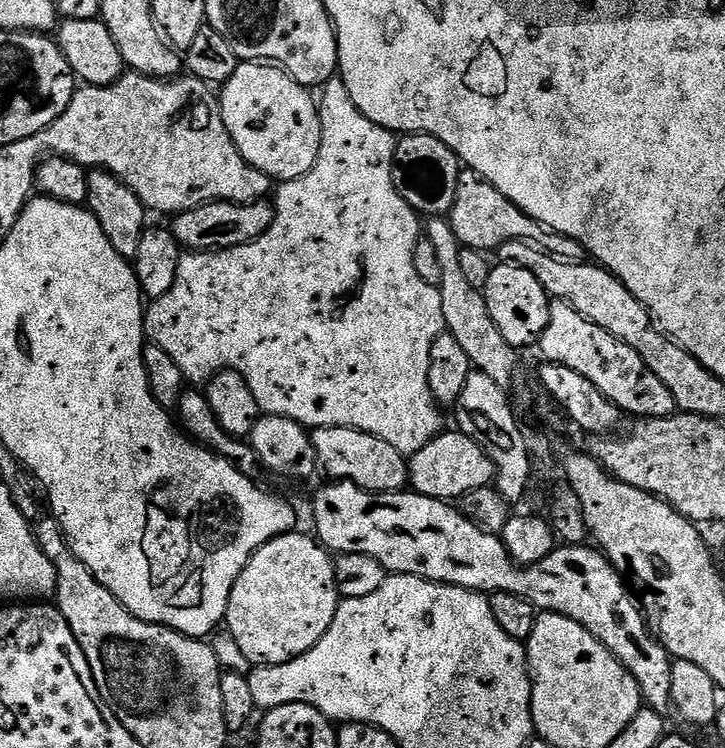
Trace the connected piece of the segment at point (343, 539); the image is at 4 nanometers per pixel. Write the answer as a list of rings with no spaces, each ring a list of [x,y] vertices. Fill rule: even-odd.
[[[328,482],[325,485],[325,488],[317,490],[316,497],[312,500],[312,516],[316,519],[315,535],[329,553],[366,554],[392,574],[417,576],[423,580],[433,580],[435,584],[453,584],[459,588],[468,588],[472,592],[518,594],[518,598],[526,598],[526,602],[533,604],[537,610],[562,614],[581,624],[590,634],[594,634],[594,638],[601,640],[606,650],[610,650],[610,654],[618,658],[622,667],[640,683],[640,699],[647,707],[661,714],[673,711],[670,694],[673,657],[668,655],[664,645],[650,631],[625,577],[616,571],[616,567],[608,561],[603,552],[595,547],[592,549],[557,546],[553,552],[546,554],[546,558],[542,558],[542,562],[517,564],[510,558],[503,540],[497,533],[487,532],[447,500],[420,496],[411,490],[368,492],[357,484],[347,482]]]

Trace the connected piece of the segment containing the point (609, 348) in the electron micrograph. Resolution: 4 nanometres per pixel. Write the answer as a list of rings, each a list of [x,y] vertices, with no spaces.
[[[552,300],[548,309],[550,318],[538,341],[538,349],[547,363],[570,366],[570,370],[582,374],[582,378],[590,378],[602,395],[618,405],[621,413],[628,415],[629,412],[632,418],[657,420],[677,411],[674,394],[670,394],[670,390],[662,386],[662,378],[642,362],[638,350],[614,338],[614,334],[602,330],[602,326],[594,326],[594,322],[582,318],[582,314],[573,310],[565,300]]]

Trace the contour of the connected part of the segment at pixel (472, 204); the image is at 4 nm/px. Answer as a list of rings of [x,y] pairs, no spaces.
[[[471,170],[461,171],[458,178],[450,223],[454,234],[465,248],[496,250],[508,240],[533,239],[534,221],[518,206],[511,204],[498,189],[490,186],[490,182],[486,182],[477,172]]]

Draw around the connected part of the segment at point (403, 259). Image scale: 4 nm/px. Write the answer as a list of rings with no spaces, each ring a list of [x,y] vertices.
[[[339,78],[328,80],[319,89],[318,107],[322,126],[318,158],[311,170],[302,178],[283,181],[275,189],[276,217],[270,230],[266,230],[266,234],[262,234],[254,242],[242,246],[203,252],[185,251],[178,262],[178,278],[174,278],[174,286],[170,286],[170,290],[166,290],[162,298],[147,305],[144,314],[144,334],[151,343],[162,346],[162,350],[166,350],[166,354],[170,354],[174,362],[178,362],[178,370],[182,370],[185,381],[192,383],[193,380],[196,383],[193,385],[203,385],[212,379],[215,372],[229,368],[242,374],[242,378],[246,378],[246,386],[250,386],[254,399],[265,416],[294,418],[309,430],[318,428],[362,430],[366,434],[382,438],[382,442],[390,442],[394,450],[410,458],[442,431],[440,425],[442,408],[430,394],[430,346],[434,338],[438,338],[438,334],[445,331],[442,294],[437,285],[422,282],[422,278],[418,278],[418,270],[414,270],[414,250],[422,238],[422,220],[396,193],[392,181],[392,163],[397,137],[390,130],[370,122],[370,118],[366,118],[366,114],[362,114],[362,110],[354,106],[350,90],[346,90],[343,80]]]

